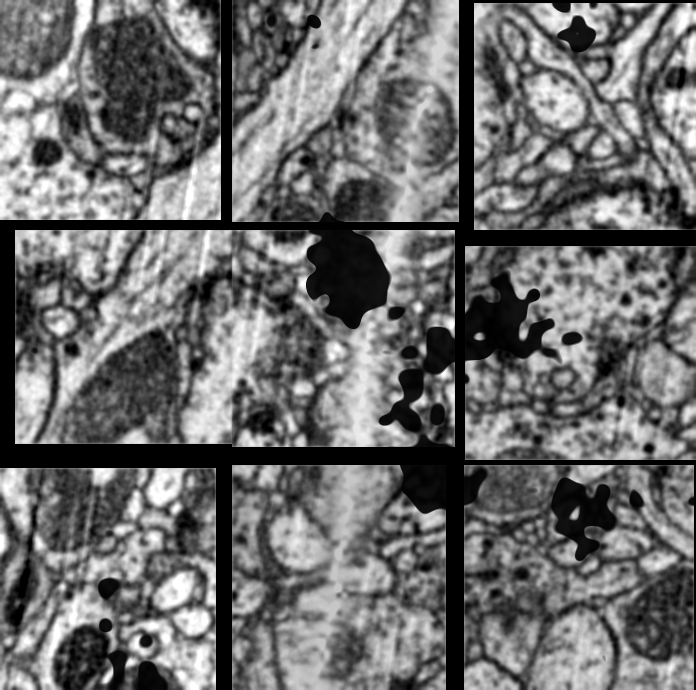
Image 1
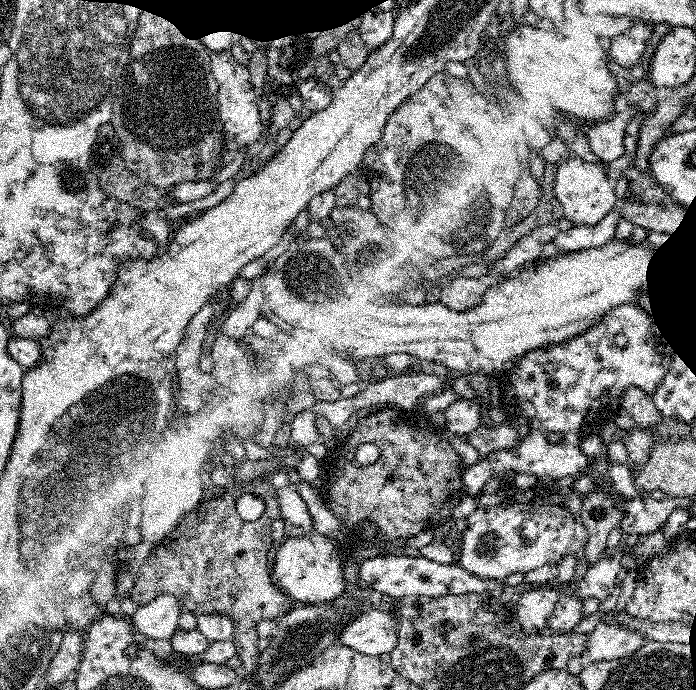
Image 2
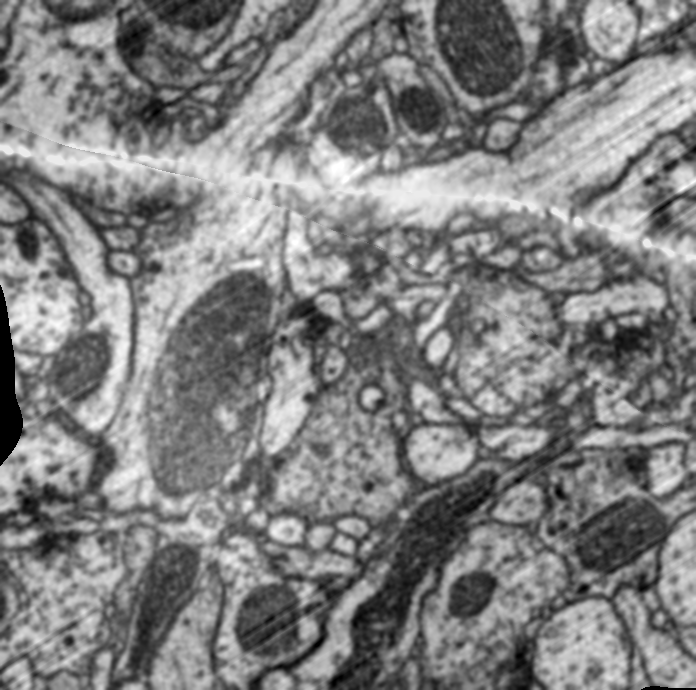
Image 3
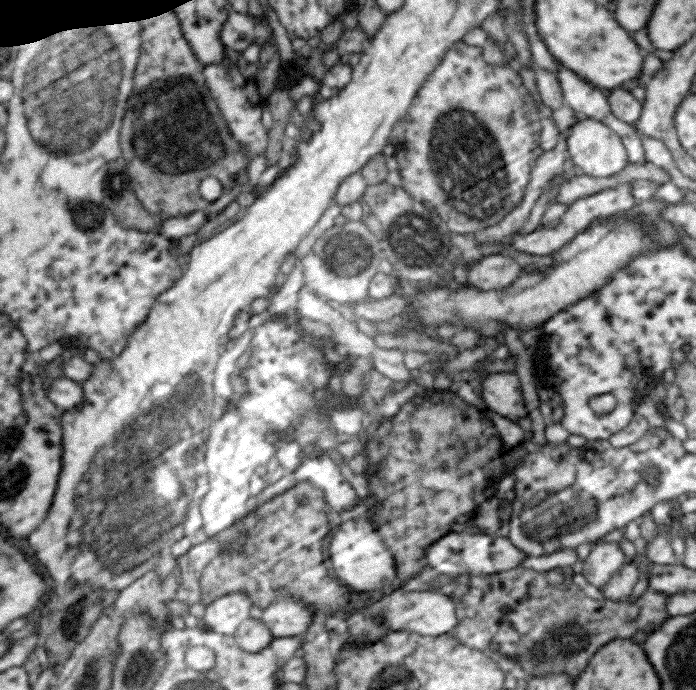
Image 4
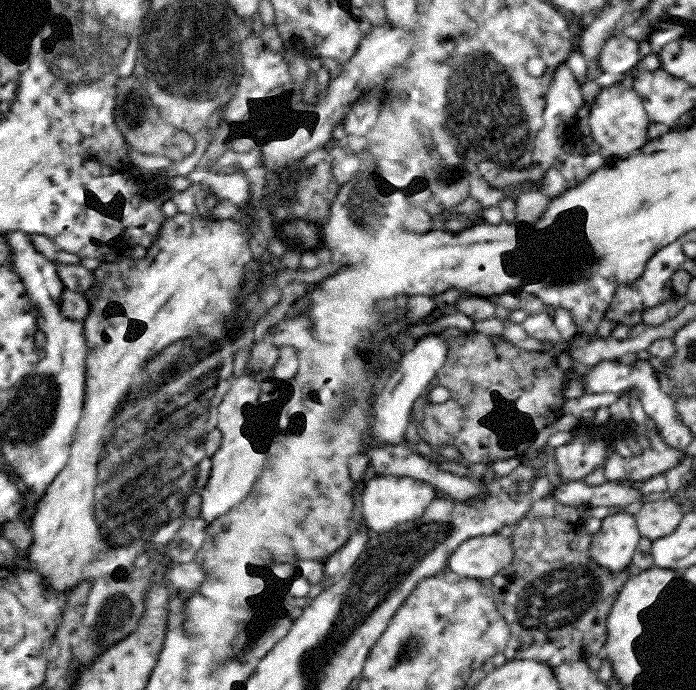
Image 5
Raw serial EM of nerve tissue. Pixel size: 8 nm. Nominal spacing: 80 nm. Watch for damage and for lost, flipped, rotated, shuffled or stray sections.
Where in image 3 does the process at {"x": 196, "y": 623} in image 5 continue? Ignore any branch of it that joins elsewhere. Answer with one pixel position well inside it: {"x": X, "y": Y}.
{"x": 292, "y": 563}

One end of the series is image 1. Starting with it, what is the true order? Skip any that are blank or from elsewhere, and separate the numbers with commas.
1, 4, 2, 3, 5

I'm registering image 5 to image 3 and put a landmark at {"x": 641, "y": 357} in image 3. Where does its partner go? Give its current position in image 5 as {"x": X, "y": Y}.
{"x": 632, "y": 434}

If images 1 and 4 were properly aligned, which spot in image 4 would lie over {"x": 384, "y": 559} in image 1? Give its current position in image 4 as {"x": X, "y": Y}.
{"x": 442, "y": 595}

